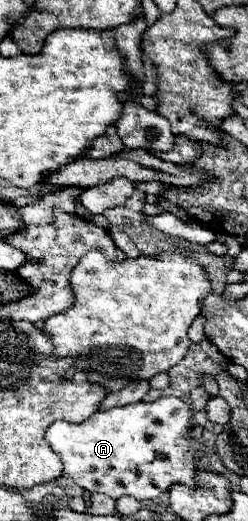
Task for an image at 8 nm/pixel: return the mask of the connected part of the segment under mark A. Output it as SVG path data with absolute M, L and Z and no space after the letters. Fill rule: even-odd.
M162 397L152 403L134 403L96 411L82 423L56 421L48 427L46 439L60 455L64 475L90 493L104 493L112 499L132 495L138 501L158 499L170 485L196 485L196 457L202 443L188 443L192 429L190 405L178 397Z

